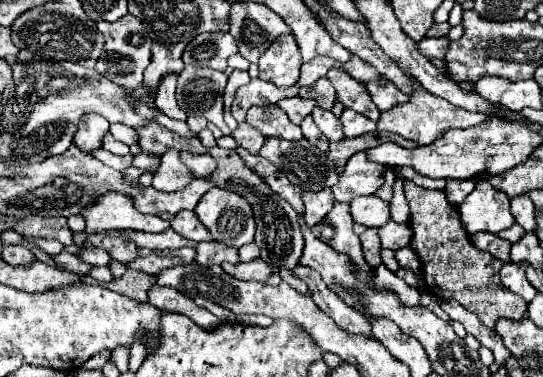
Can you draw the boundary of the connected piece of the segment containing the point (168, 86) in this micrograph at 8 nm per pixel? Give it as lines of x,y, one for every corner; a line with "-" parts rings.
177,75
165,77
165,81
161,81
161,89
157,89
157,97
155,97
155,107
171,119
185,121
187,115
185,111
179,109
175,99
175,85
177,85

